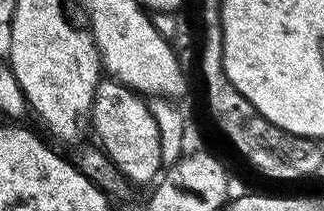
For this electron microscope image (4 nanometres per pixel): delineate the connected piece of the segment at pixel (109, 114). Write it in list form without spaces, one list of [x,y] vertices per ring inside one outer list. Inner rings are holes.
[[[113,77],[102,78],[95,89],[91,131],[109,159],[134,185],[152,184],[162,174],[159,125],[152,116],[150,104],[132,88]]]

